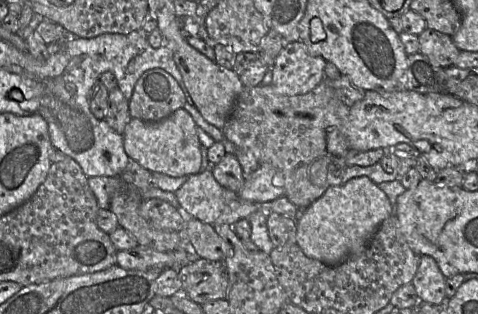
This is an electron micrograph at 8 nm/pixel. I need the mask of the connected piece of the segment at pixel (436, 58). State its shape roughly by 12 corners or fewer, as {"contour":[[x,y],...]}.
{"contour":[[426,28],[419,53],[438,66],[454,65],[459,49],[449,35]]}

